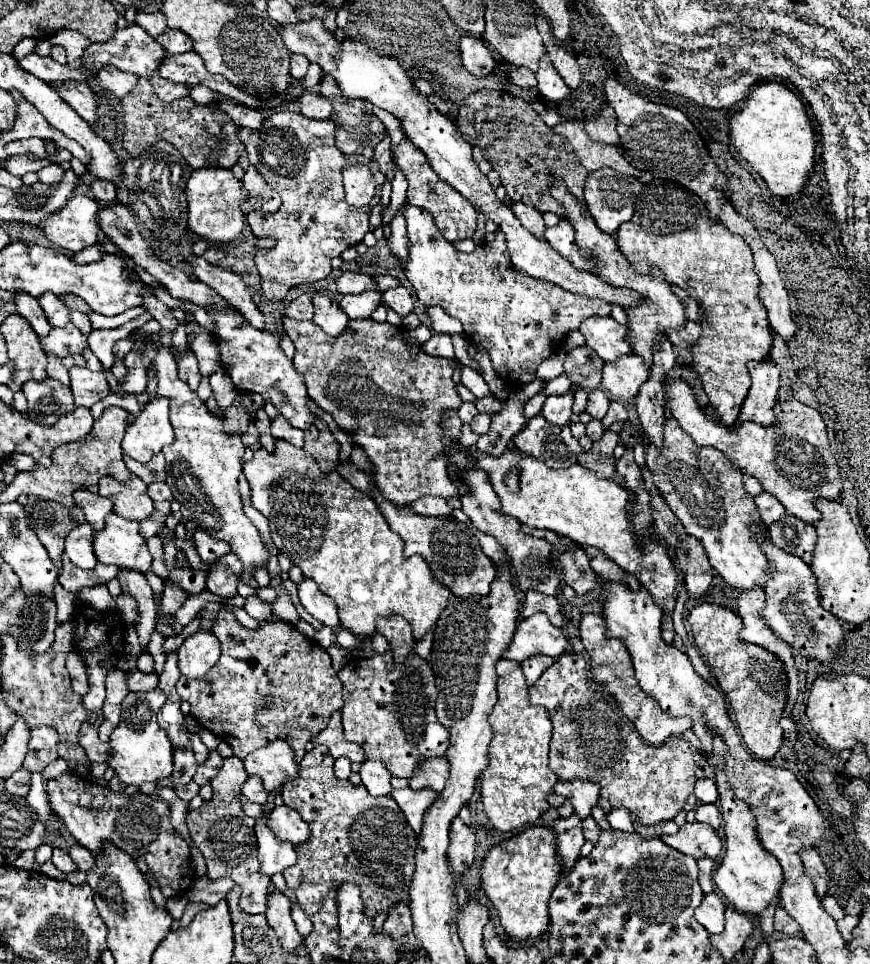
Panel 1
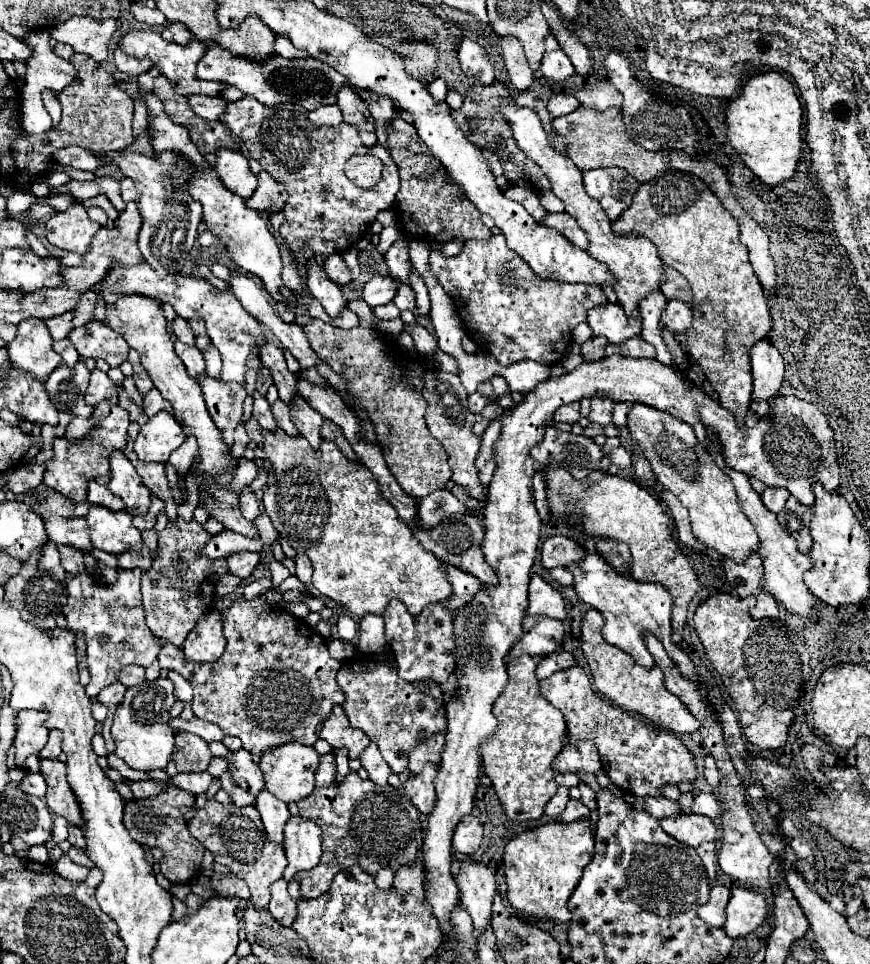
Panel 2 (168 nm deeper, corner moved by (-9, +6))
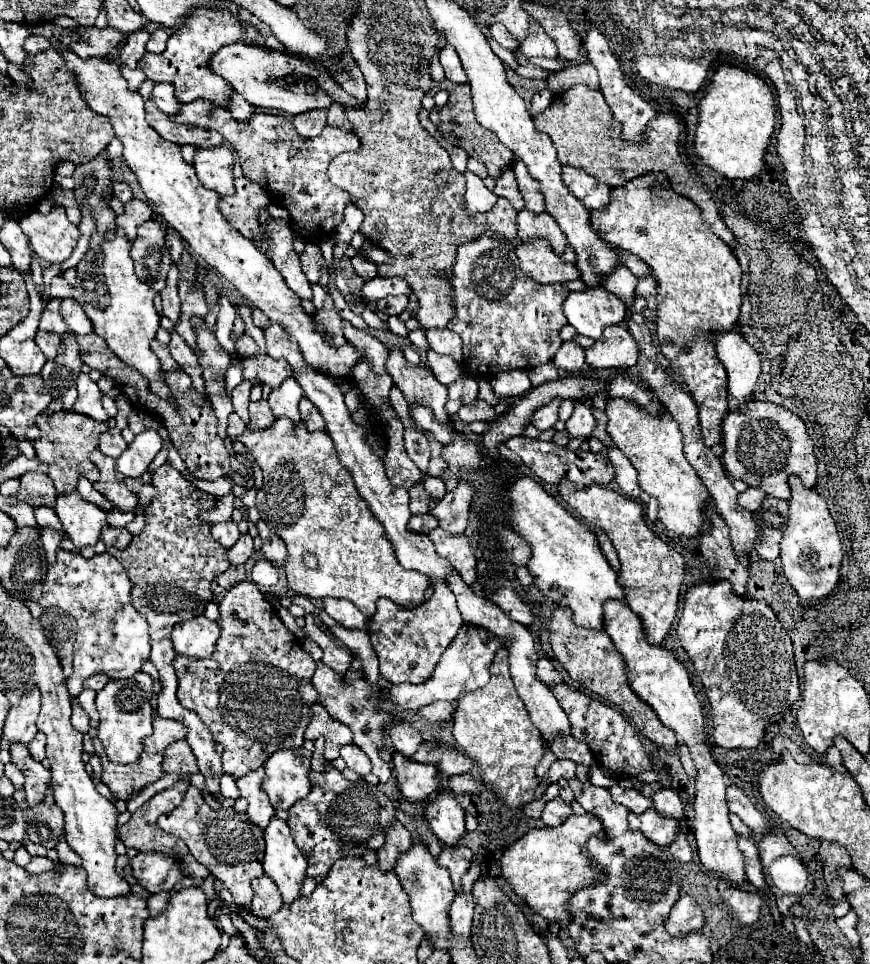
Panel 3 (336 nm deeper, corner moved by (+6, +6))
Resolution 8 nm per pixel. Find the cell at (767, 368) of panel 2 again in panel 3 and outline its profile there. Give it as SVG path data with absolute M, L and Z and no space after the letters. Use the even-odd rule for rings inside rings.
M714 332L714 350L728 376L728 410L734 412L752 396L760 374L760 358L740 332Z

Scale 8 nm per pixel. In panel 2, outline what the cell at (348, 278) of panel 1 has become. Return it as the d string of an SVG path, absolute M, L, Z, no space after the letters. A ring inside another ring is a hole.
M341 254L329 256L329 258L325 260L325 264L323 264L323 270L325 270L325 274L329 276L329 280L333 280L333 282L339 284L339 286L345 286L345 284L351 282L351 272L349 272L347 264L343 262Z

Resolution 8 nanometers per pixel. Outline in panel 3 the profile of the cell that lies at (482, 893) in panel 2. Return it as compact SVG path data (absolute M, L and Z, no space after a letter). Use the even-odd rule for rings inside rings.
M456 844L452 848L442 848L442 852L438 856L438 864L448 868L456 892L460 892L460 886L462 886L460 876L470 868L470 860L472 860L470 848L462 846L462 844Z

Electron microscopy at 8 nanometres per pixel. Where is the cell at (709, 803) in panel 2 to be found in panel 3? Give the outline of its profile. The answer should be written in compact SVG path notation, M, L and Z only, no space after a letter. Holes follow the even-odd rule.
M662 788L658 792L652 794L652 808L666 818L676 818L682 820L684 818L684 806L682 800L678 798L678 794L672 788Z

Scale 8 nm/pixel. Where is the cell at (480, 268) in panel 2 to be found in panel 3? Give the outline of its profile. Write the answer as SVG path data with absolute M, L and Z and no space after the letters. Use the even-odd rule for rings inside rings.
M480 236L474 242L460 244L450 284L454 286L456 316L448 322L448 328L460 334L462 364L472 376L492 378L504 370L530 370L534 366L548 364L562 346L560 328L566 324L562 302L568 296L568 290L562 284L536 284L536 280L524 276L524 272L520 272L516 250L508 240Z

